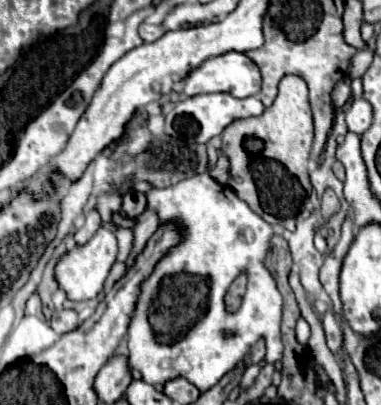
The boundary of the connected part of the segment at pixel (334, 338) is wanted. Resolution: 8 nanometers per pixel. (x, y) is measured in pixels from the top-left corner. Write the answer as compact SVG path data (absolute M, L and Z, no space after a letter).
M326 311L324 313L324 317L322 317L322 327L324 327L324 333L326 333L326 343L328 343L328 347L330 347L330 351L336 355L336 357L340 357L340 349L342 349L342 329L340 329L340 325L338 325L338 321L336 321L336 317L330 313L330 311Z

